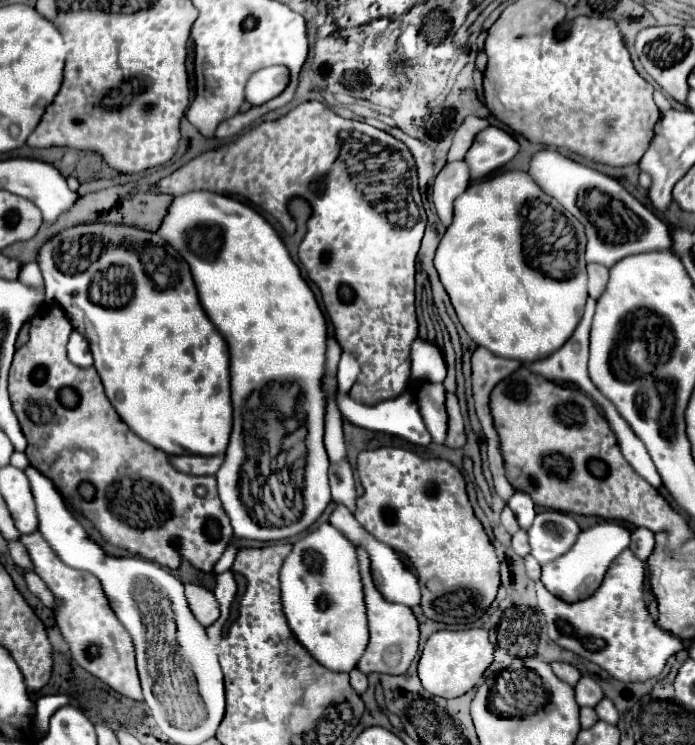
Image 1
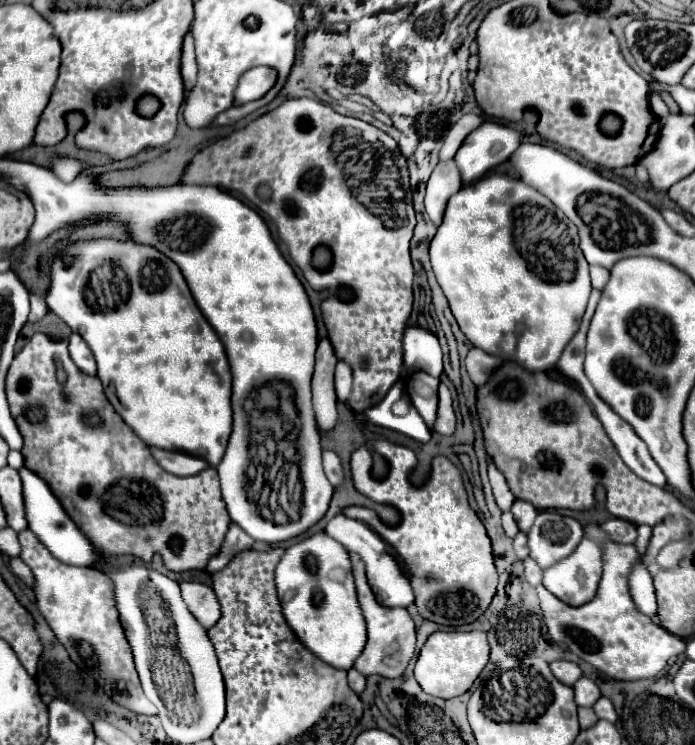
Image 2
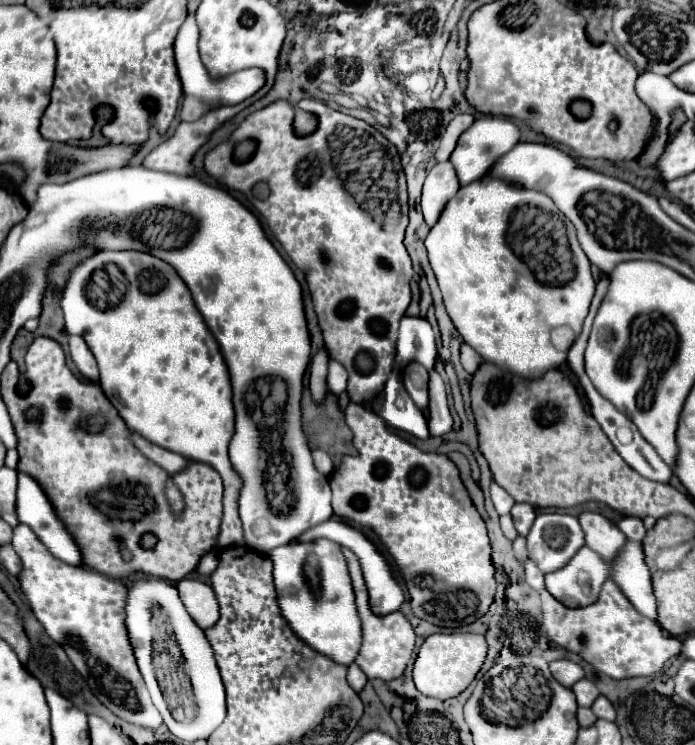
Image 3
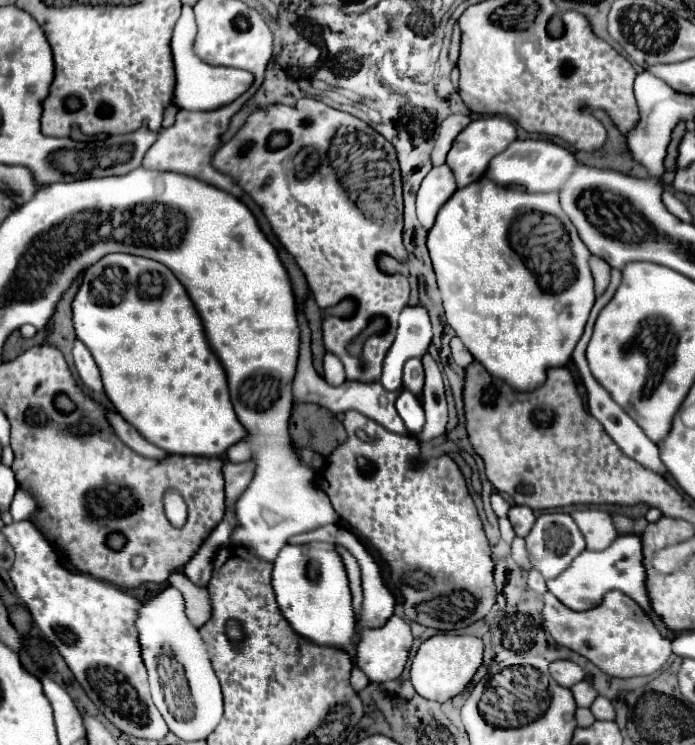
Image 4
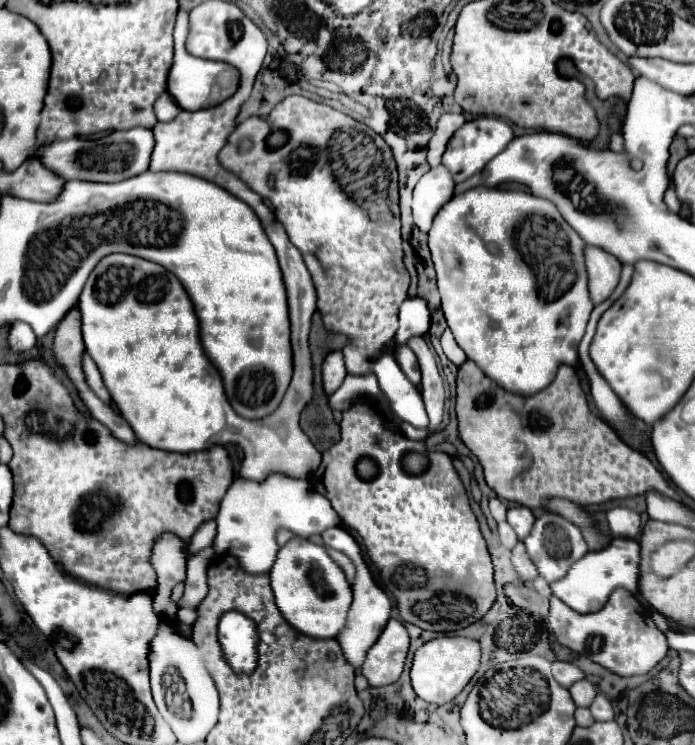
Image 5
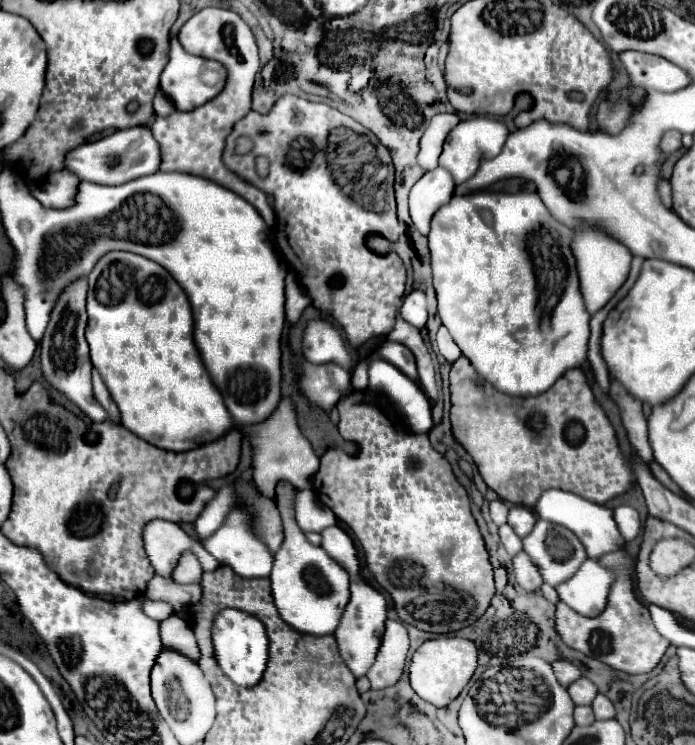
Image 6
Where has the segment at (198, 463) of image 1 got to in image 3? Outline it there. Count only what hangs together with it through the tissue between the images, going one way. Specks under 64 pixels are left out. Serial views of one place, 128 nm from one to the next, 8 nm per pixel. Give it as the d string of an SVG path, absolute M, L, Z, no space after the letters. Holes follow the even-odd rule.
M130 432L130 440L132 440L132 444L148 458L148 460L152 460L152 462L156 462L158 466L162 466L166 472L178 472L178 470L182 470L184 466L186 466L186 458L184 456L180 456L180 454L176 454L176 452L170 452L170 450L164 450L164 448L160 448L160 446L156 446L156 444L152 444L152 442L148 442L146 438L142 438L140 434L136 434L136 432Z

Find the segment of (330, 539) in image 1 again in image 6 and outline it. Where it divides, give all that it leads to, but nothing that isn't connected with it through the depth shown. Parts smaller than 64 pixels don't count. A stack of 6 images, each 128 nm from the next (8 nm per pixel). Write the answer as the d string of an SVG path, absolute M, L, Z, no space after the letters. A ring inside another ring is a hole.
M278 482L276 486L276 504L284 524L284 542L282 548L274 556L274 568L270 572L272 592L276 600L276 608L284 622L304 634L326 636L334 634L338 620L348 604L348 574L336 564L320 546L312 546L304 532L298 528L294 520L294 496L296 488L290 482Z

